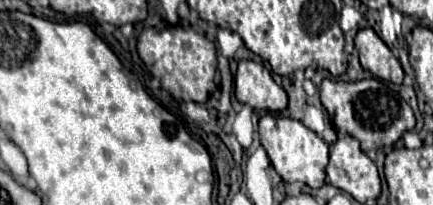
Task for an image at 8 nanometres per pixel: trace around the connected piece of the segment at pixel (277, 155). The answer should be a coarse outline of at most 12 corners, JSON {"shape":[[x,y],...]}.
{"shape":[[259,119],[261,145],[285,183],[325,183],[329,145],[301,121]]}

